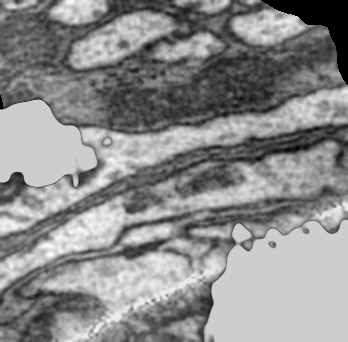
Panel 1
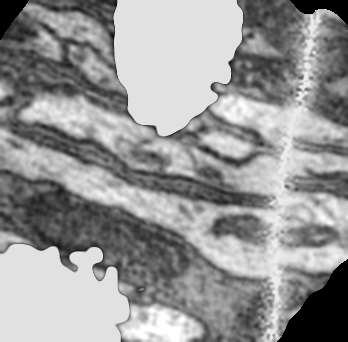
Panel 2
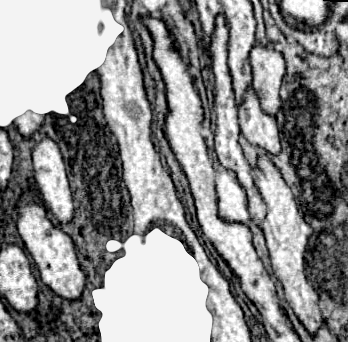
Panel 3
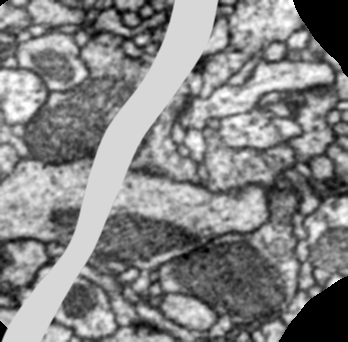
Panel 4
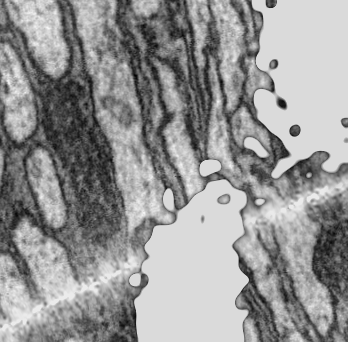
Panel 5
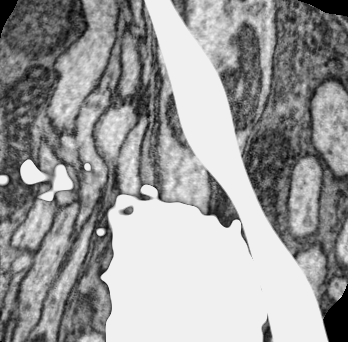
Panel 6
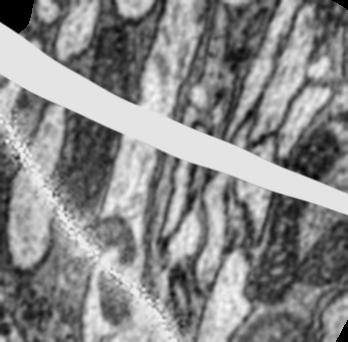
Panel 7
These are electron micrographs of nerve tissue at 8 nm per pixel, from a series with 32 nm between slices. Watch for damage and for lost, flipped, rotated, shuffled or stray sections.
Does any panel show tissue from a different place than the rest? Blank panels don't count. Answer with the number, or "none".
4

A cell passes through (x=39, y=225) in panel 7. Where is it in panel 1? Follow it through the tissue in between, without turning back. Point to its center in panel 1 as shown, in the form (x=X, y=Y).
(x=126, y=35)

